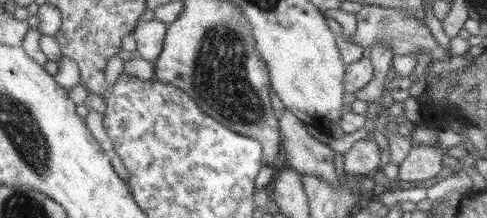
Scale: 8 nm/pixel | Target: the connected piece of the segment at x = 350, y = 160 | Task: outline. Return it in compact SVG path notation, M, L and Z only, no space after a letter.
M371 139L357 140L343 154L343 173L352 175L373 174L379 167L380 152Z

